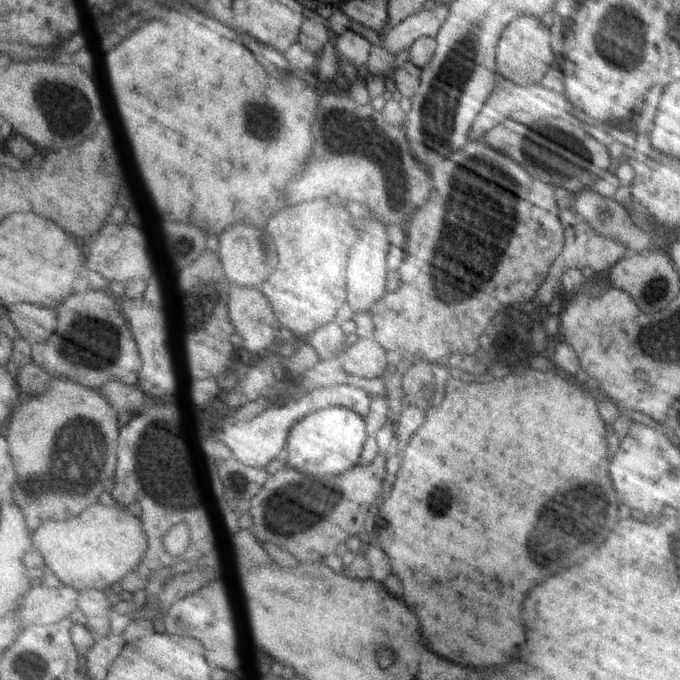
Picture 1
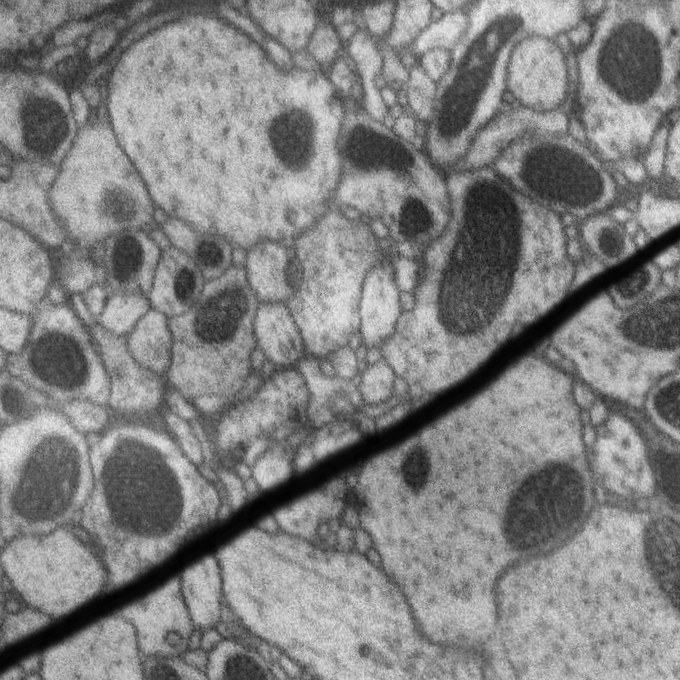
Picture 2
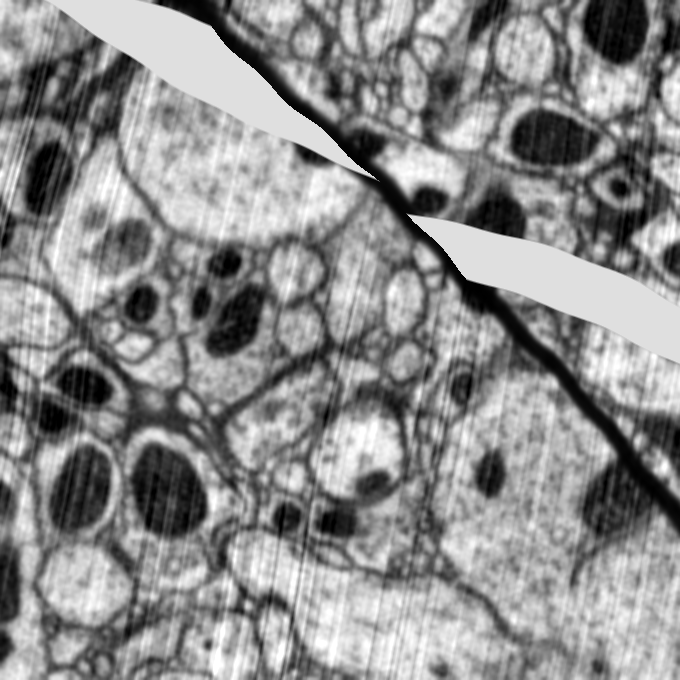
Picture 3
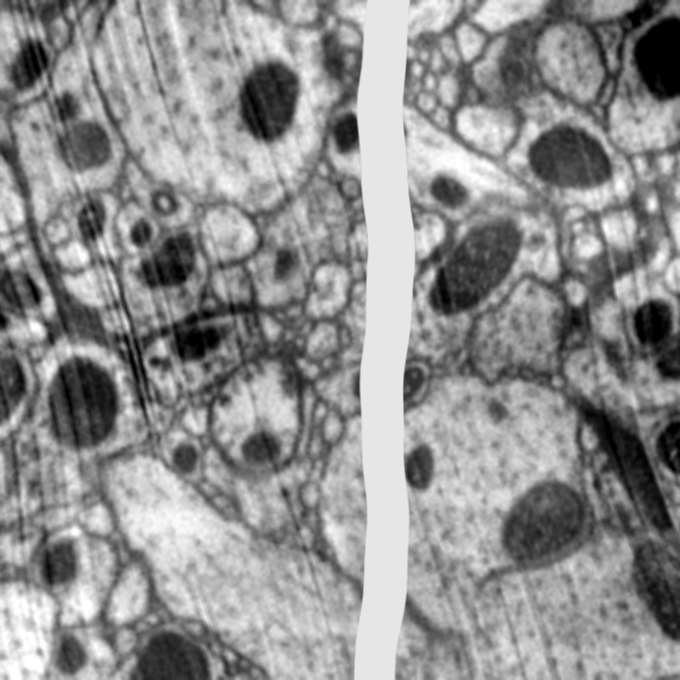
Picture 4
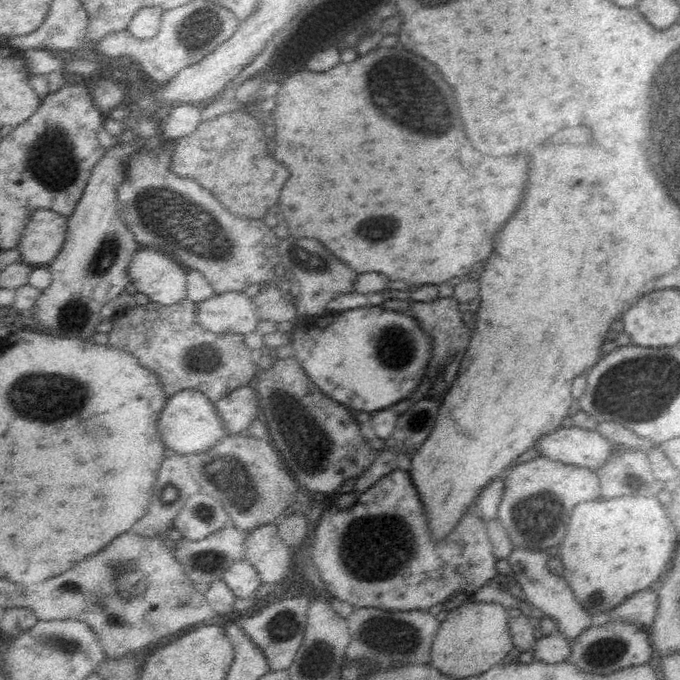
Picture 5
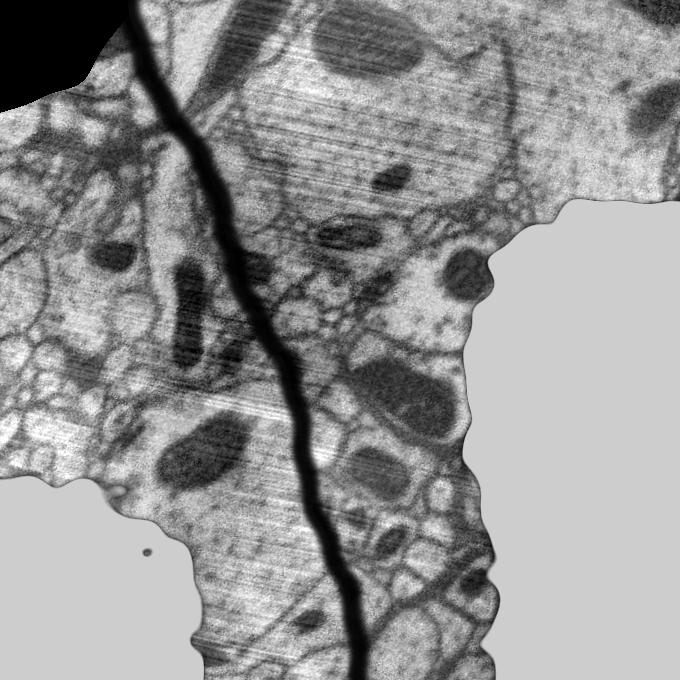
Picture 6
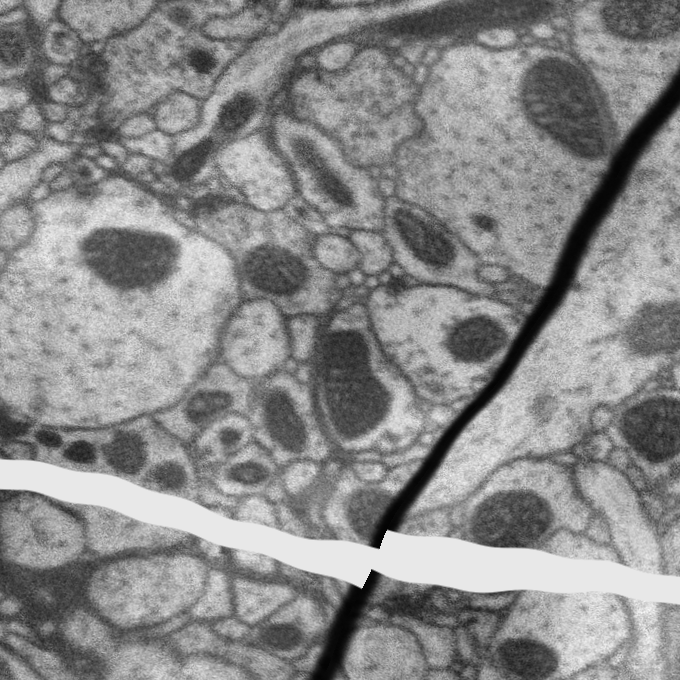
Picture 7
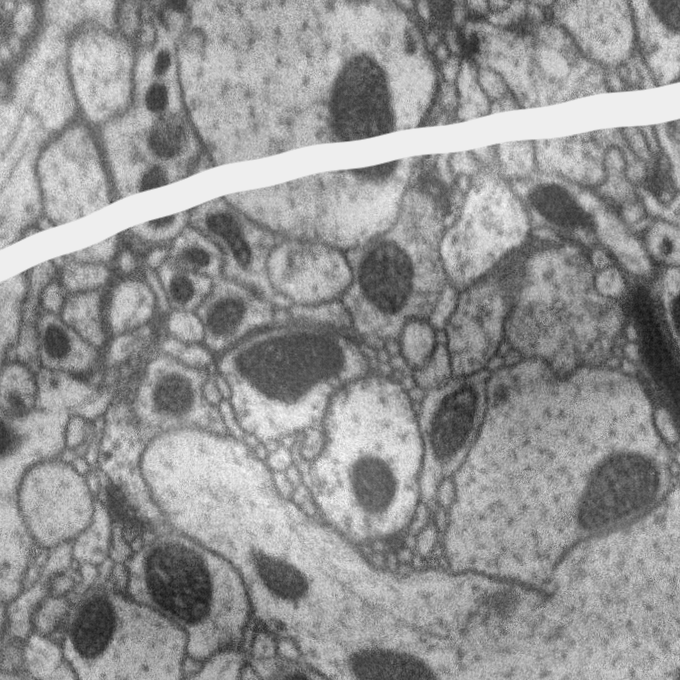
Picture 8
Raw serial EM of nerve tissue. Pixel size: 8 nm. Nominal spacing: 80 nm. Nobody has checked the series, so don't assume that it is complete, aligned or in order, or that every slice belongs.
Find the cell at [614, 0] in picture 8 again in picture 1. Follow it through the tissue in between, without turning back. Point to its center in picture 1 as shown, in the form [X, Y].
[524, 53]

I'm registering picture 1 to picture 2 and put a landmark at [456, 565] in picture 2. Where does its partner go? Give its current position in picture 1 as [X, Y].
[480, 583]

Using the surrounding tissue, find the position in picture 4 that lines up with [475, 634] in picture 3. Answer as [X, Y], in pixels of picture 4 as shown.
[339, 619]

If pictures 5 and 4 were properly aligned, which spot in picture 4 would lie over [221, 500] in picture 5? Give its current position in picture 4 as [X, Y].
[148, 255]

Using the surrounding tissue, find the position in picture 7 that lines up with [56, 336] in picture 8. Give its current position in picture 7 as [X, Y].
[273, 638]

